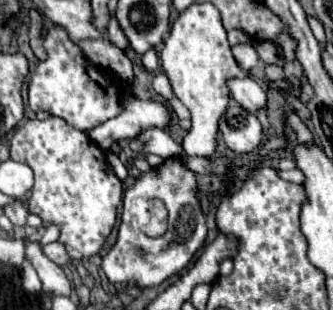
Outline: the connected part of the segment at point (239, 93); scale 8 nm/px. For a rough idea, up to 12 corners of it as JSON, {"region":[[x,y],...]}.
{"region":[[252,79],[228,81],[232,97],[250,113],[266,107],[266,91]]}

